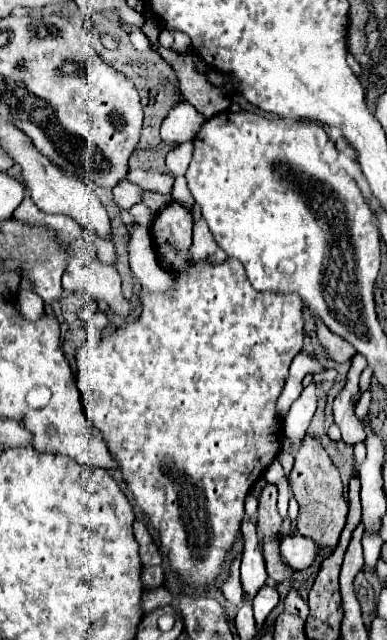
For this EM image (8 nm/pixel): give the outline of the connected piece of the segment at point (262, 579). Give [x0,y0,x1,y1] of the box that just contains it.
[240,519,266,597]

